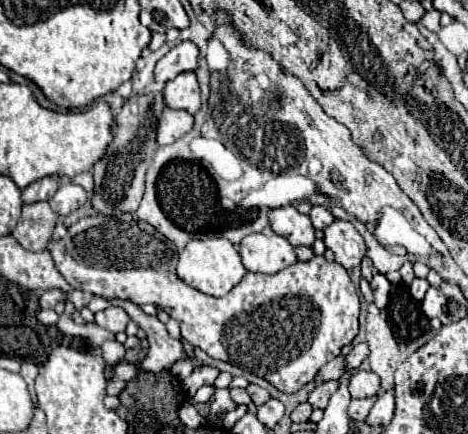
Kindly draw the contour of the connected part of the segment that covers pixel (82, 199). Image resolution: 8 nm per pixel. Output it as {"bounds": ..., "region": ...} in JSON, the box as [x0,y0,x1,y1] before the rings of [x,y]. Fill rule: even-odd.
{"bounds":[49,182,87,216],"region":[[[63,182],[59,186],[59,190],[55,192],[55,196],[49,200],[51,208],[59,214],[59,216],[67,216],[71,212],[75,212],[77,208],[81,208],[87,202],[87,192],[73,184],[73,182]]]}

